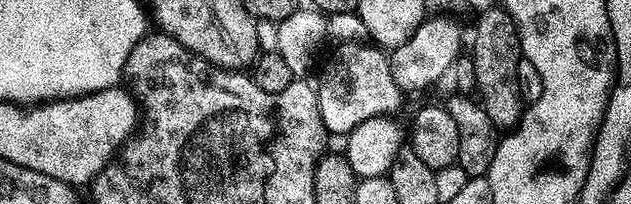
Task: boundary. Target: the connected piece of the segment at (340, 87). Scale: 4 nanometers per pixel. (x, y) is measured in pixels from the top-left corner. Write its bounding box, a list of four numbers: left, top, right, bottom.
[317,42,405,130]

